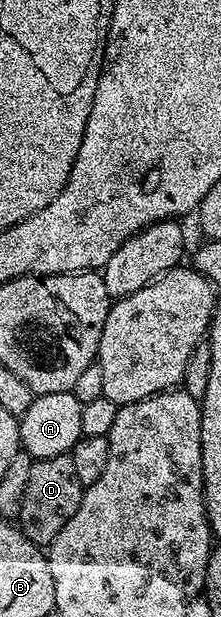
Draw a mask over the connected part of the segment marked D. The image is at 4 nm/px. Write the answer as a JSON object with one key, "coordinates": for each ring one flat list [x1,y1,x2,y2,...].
{"coordinates":[[69,455,36,459,29,470,29,486,25,486,25,502,21,502,18,527,32,542,40,546,50,546,53,538,61,534,61,526,77,514,85,486,77,478,73,458]]}

